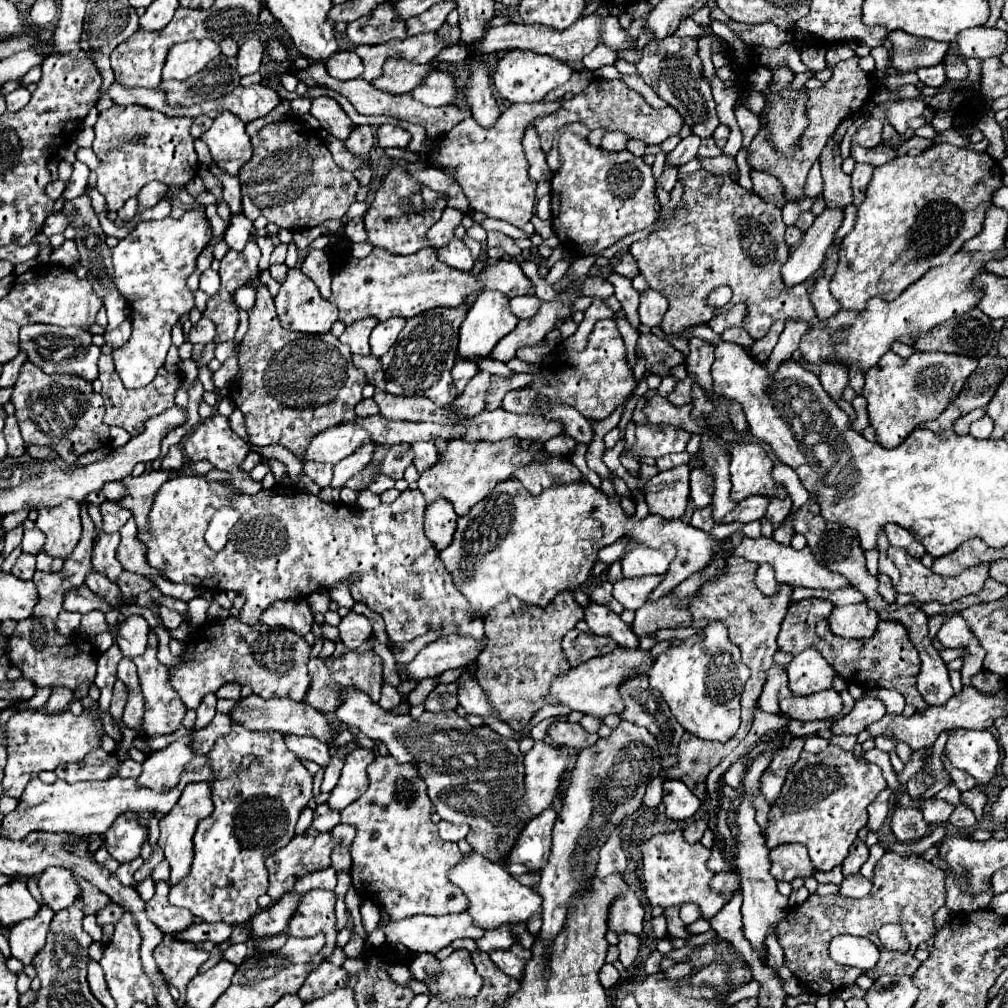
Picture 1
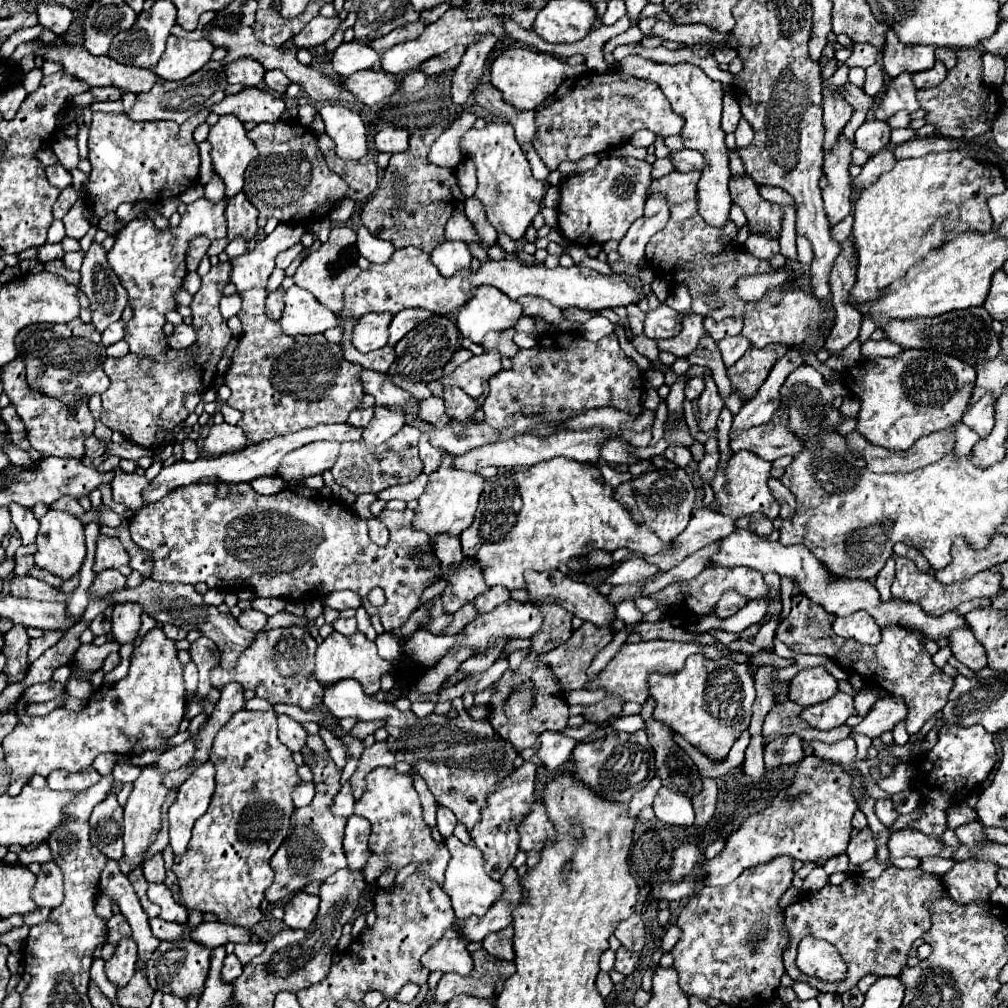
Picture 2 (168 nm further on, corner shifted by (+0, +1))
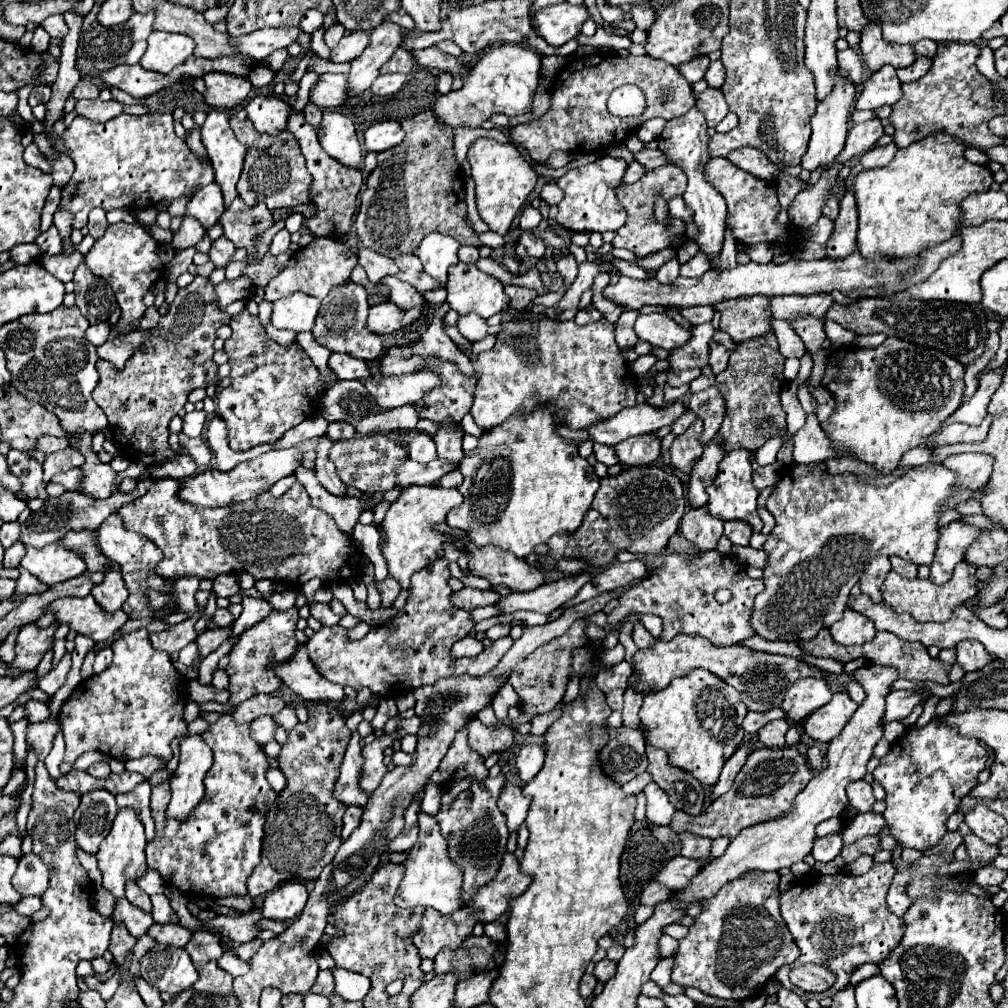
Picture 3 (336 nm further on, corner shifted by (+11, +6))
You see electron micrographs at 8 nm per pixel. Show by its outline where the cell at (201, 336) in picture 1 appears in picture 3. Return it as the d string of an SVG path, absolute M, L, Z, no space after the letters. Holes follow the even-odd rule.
M134 330L134 332L126 334L126 336L108 340L108 342L104 342L102 346L96 348L98 358L100 358L100 360L108 360L108 362L112 362L116 368L124 368L126 360L132 356L132 352L134 352L138 346L144 344L146 336L148 336L146 330L144 330L144 332Z

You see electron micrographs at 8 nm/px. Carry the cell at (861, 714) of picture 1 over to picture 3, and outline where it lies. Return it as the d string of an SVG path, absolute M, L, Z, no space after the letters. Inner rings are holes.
M892 690L886 698L886 716L884 724L892 720L904 720L918 704L922 704L924 696L914 690Z

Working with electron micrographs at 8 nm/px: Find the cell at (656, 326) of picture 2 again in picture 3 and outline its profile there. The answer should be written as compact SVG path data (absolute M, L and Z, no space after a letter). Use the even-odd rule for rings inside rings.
M660 312L638 316L636 334L640 340L646 340L652 346L660 346L664 350L682 348L692 338L690 330L682 328L668 314L660 314Z

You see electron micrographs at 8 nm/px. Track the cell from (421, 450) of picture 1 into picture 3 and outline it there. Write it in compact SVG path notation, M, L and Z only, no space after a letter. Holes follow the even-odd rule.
M414 434L412 442L408 446L408 458L420 462L420 464L428 464L430 460L436 458L436 446L434 440L426 434Z

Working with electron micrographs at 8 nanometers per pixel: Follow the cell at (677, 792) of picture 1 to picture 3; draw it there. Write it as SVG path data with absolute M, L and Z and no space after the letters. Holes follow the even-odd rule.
M650 782L644 788L644 796L646 796L646 818L652 824L666 826L670 822L672 814L676 812L676 808L670 804L666 792L660 786L656 786L654 782Z

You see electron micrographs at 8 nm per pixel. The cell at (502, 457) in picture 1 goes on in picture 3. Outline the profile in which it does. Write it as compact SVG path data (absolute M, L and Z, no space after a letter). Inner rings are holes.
M408 486L400 492L398 500L390 504L384 522L382 522L382 532L384 532L384 546L382 554L388 564L388 574L396 578L396 582L402 588L410 586L412 574L416 574L420 568L426 568L428 564L436 562L436 552L444 550L443 558L449 562L457 562L459 557L467 552L458 550L450 538L442 536L436 532L432 526L438 522L446 522L446 514L450 508L462 504L462 494L446 488L434 488L434 486Z

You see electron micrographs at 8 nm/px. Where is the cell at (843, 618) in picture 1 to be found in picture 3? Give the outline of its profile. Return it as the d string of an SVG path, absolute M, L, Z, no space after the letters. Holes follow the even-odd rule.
M846 608L842 620L838 620L830 626L830 634L836 640L836 644L854 646L854 644L866 644L868 640L872 640L876 634L876 628L860 612Z

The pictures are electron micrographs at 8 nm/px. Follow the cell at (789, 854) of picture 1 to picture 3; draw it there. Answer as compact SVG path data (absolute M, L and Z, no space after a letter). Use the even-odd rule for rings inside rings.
M746 872L746 876L740 876L738 880L726 884L714 898L704 900L702 914L696 918L694 926L690 926L688 936L680 940L680 948L674 956L672 982L680 986L694 986L708 996L724 1000L744 1000L756 996L764 988L764 984L778 972L778 968L792 964L800 956L800 950L796 948L796 942L792 940L792 934L788 932L780 916L778 882L778 872Z

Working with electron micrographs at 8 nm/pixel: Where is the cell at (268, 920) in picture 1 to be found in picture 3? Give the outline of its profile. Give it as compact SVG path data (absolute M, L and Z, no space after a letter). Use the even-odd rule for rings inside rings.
M152 924L152 928L148 928L148 936L152 936L158 944L182 948L190 940L192 932L180 924Z

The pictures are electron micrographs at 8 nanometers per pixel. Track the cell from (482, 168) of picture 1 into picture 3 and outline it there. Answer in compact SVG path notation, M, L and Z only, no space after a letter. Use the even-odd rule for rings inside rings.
M478 138L468 150L468 162L472 166L472 178L476 182L476 206L480 218L490 226L490 230L506 236L524 200L534 190L538 174L512 144L500 144L492 138Z

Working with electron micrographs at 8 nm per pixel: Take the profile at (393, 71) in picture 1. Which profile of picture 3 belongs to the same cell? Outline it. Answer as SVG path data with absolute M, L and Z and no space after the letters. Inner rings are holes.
M322 74L318 84L310 90L310 102L320 108L338 108L346 104L350 92L346 90L346 74Z

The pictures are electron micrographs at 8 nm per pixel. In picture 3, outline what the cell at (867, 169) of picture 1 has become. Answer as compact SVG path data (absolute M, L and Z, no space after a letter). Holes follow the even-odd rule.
M890 142L888 146L872 148L872 150L868 150L868 152L862 156L860 166L862 166L862 168L880 168L880 166L886 166L886 164L894 158L896 150L898 150L896 142Z

